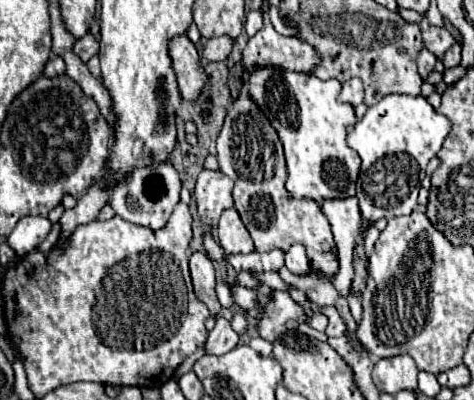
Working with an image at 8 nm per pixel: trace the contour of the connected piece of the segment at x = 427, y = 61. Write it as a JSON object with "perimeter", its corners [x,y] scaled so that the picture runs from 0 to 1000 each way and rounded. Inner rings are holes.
{"perimeter":[[[892,120],[888,135],[884,135],[884,145],[880,145],[880,170],[884,170],[884,185],[888,185],[892,200],[897,200],[897,195],[905,190],[905,180],[918,170],[918,155],[922,155],[918,135]]]}

